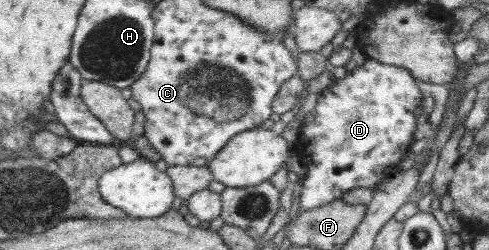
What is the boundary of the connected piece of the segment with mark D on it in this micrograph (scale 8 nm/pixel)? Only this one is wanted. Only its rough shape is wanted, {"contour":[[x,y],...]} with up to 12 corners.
{"contour":[[366,59],[321,91],[298,143],[300,212],[374,189],[424,96]]}

